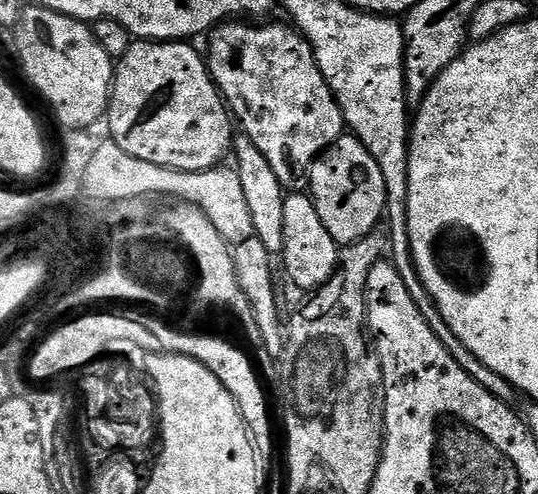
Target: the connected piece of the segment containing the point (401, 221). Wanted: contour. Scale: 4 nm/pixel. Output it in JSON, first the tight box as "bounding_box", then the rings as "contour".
{"bounding_box":[384,189,518,405],"contour":[[[394,189],[394,193],[386,193],[386,211],[384,214],[386,224],[390,229],[390,239],[392,241],[392,254],[390,259],[400,271],[401,278],[404,279],[405,286],[408,287],[408,293],[412,295],[412,299],[416,302],[417,310],[424,315],[425,321],[436,332],[437,338],[440,339],[444,347],[448,349],[448,353],[452,355],[452,359],[463,367],[464,371],[476,383],[480,383],[490,394],[496,395],[501,402],[512,405],[515,399],[518,399],[516,388],[500,375],[496,375],[490,368],[485,367],[462,343],[448,323],[445,323],[442,313],[439,311],[438,304],[428,295],[427,288],[423,285],[423,276],[415,270],[414,257],[411,255],[411,241],[408,239],[408,219],[407,219],[407,189]]]}

